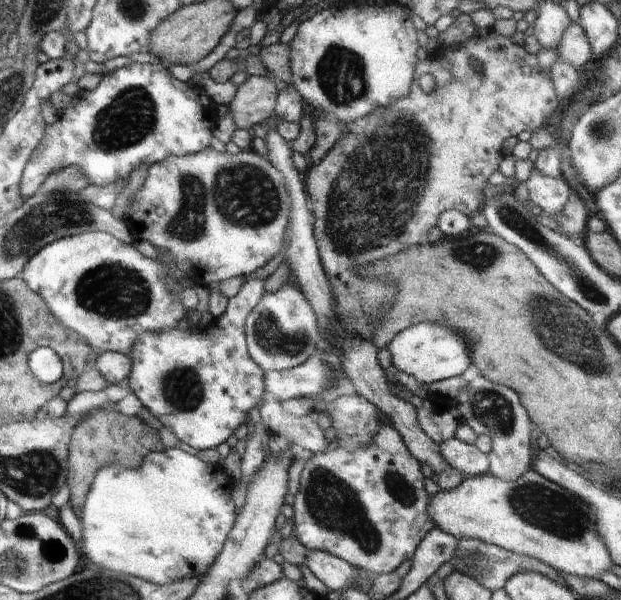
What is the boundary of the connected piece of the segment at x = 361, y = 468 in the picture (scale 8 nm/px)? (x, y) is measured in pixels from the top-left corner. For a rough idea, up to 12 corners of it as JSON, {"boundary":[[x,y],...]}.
{"boundary":[[394,426],[311,456],[293,534],[393,573],[433,528]]}

